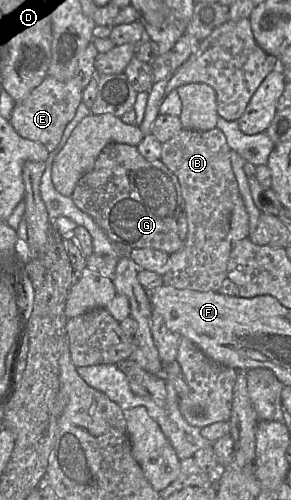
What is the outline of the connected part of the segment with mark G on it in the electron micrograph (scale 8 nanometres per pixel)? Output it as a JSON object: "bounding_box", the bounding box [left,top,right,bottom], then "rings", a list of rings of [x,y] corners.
{"bounding_box":[72,143,188,254],"rings":[[[111,143],[98,155],[93,169],[86,173],[77,183],[72,196],[74,204],[84,213],[89,215],[95,223],[106,233],[108,238],[115,243],[123,243],[132,249],[141,249],[141,248],[151,248],[163,251],[167,254],[172,254],[180,251],[186,241],[188,225],[187,218],[185,213],[185,202],[182,197],[181,187],[176,175],[170,171],[165,164],[159,159],[154,161],[149,161],[145,159],[138,151],[136,146],[131,146],[128,144],[122,143]]]}

